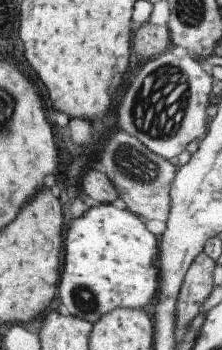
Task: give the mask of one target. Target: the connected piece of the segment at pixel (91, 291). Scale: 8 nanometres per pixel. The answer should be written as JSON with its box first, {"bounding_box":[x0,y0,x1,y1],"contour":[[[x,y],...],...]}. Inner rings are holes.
{"bounding_box":[60,203,157,324],"contour":[[[105,203],[91,207],[87,213],[77,217],[67,226],[65,239],[65,266],[61,277],[60,304],[66,306],[71,315],[87,319],[95,324],[108,312],[115,309],[147,309],[153,306],[157,290],[157,240],[146,221],[126,206],[120,210]]]}

